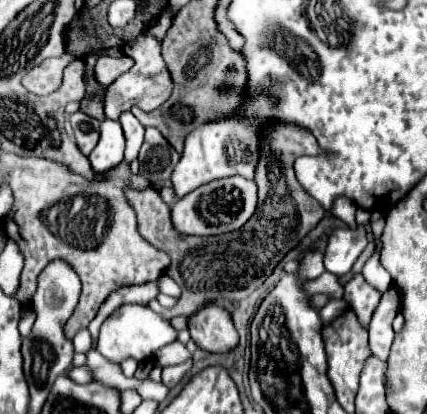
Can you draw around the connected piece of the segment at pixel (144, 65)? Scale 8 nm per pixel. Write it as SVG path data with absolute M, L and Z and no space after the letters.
M141 33L137 39L123 45L123 53L133 57L135 65L105 89L103 103L105 103L107 119L119 119L119 115L123 111L131 111L131 107L135 107L135 105L143 107L143 111L157 109L171 95L171 89L173 89L171 75L161 57L161 43L151 33Z

